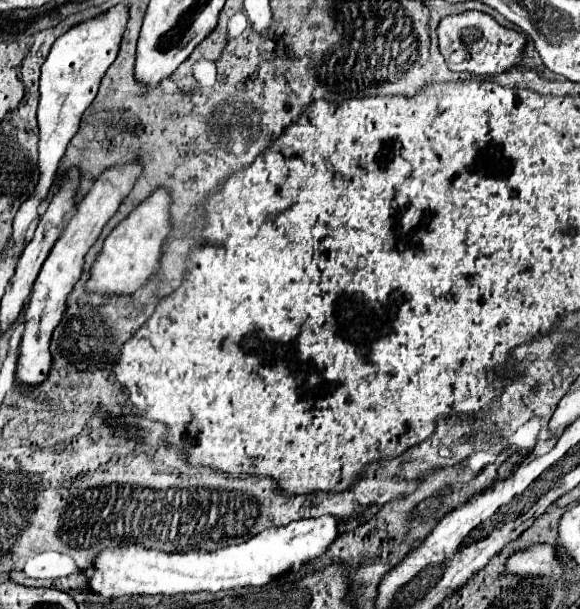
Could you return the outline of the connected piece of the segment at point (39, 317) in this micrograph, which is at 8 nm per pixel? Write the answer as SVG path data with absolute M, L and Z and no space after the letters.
M128 163L128 165L114 167L114 169L108 169L106 173L102 173L102 177L94 183L90 193L78 203L74 217L68 221L68 227L64 229L64 235L56 241L48 259L44 261L40 275L34 281L28 305L24 309L24 331L22 331L22 339L20 339L20 347L18 347L18 363L16 363L16 389L20 389L22 393L32 391L34 387L38 387L40 383L46 381L50 367L52 367L50 339L52 339L54 329L66 315L66 299L84 271L84 257L86 257L88 249L100 237L104 225L118 211L122 199L128 195L130 187L134 185L134 179L138 179L140 171L142 171L142 167L138 163Z

